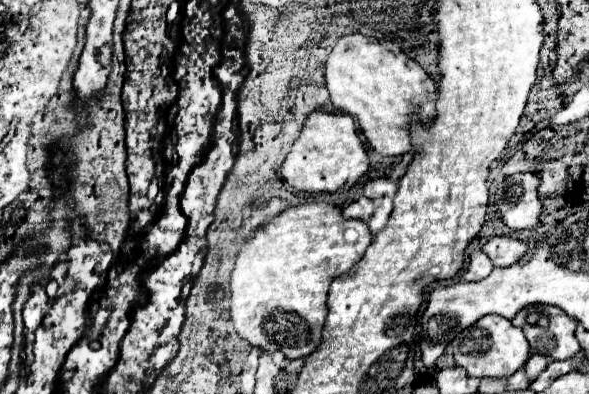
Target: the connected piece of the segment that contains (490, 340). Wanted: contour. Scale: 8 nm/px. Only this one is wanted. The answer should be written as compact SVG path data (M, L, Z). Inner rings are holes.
M499 315L481 317L475 325L467 327L467 331L461 331L451 341L451 347L457 365L465 367L471 377L509 377L521 369L529 357L529 343L523 331Z

